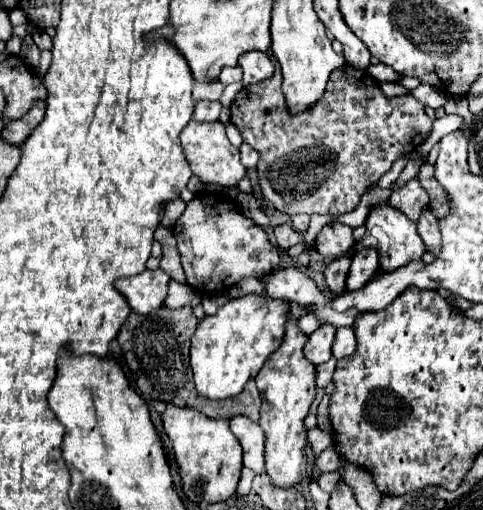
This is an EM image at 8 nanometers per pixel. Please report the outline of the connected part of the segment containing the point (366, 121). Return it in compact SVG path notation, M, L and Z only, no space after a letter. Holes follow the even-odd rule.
M273 54L269 58L275 64L275 74L259 84L243 88L237 94L235 102L231 104L231 122L239 128L243 140L261 154L257 172L263 196L285 214L303 212L341 216L345 212L351 212L359 204L363 192L373 182L377 182L397 158L413 152L431 132L433 120L425 114L421 102L417 102L411 94L399 98L385 96L367 70L353 66L337 68L329 78L323 98L307 110L291 114L281 92L279 60ZM315 146L323 146L323 152L301 152Z

